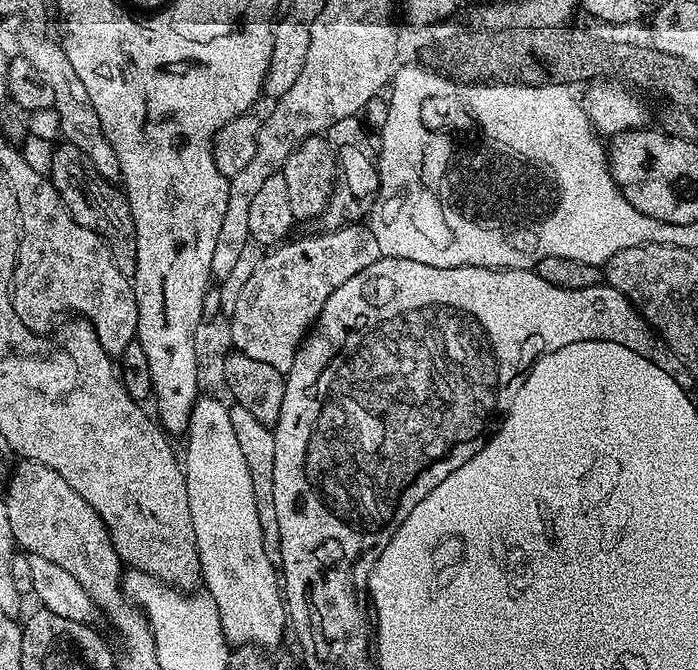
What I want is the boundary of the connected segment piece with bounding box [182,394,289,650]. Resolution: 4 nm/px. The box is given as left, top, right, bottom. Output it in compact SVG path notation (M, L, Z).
M207 394L201 395L192 408L186 439L188 445L184 452L182 448L182 467L186 478L186 494L190 498L190 518L194 522L203 587L218 606L218 618L229 645L255 646L267 650L283 638L289 619L277 565L266 558L266 546L262 546L262 522L258 522L254 485L250 482L246 458L238 447L234 422L230 422L229 405Z

